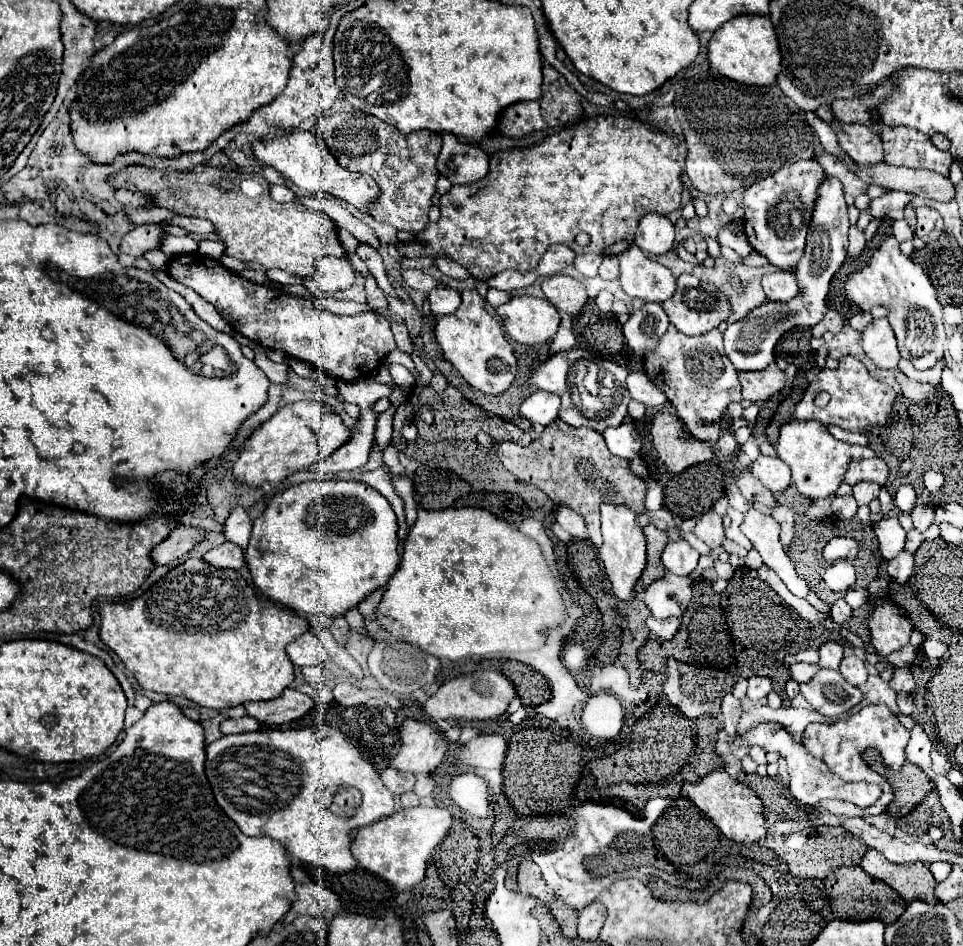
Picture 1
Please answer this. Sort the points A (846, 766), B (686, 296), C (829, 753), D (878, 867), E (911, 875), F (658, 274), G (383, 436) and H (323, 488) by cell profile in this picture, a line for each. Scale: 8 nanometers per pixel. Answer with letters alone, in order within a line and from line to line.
A C
B
D E
F
G
H

